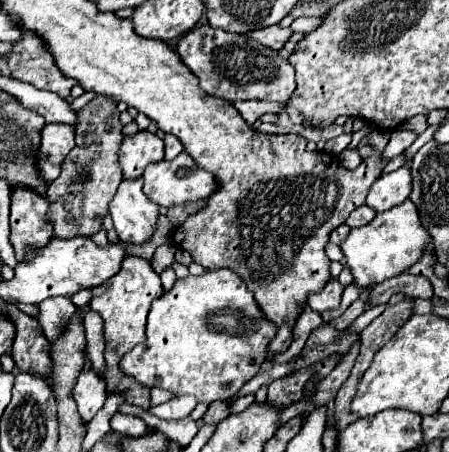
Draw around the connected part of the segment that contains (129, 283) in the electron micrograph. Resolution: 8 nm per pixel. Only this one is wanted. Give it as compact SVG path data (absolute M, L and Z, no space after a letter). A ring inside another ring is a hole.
M127 255L121 271L117 275L113 275L111 279L107 279L103 285L97 285L91 289L93 297L91 297L91 311L99 313L103 319L103 337L105 337L105 381L107 381L107 391L109 393L121 393L125 397L127 403L139 405L143 409L151 407L151 397L149 397L149 387L137 383L133 377L125 375L119 369L119 359L131 351L135 345L145 341L145 323L147 323L147 313L149 307L153 303L153 299L157 299L157 295L163 293L159 275L151 269L149 261L145 261L143 257L135 257L135 255Z

